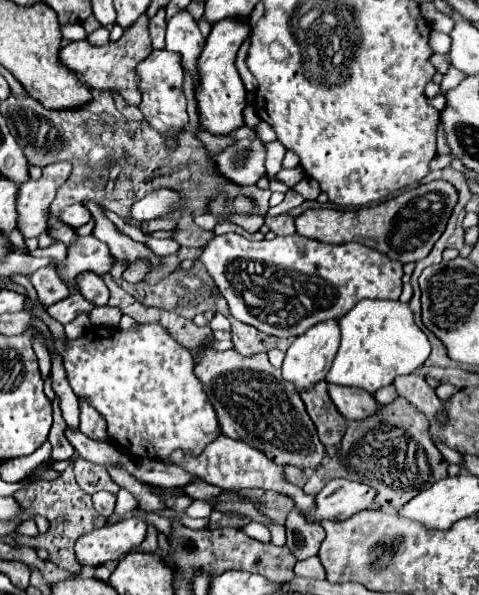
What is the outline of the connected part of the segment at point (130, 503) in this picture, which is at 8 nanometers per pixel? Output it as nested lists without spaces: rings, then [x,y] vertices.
[[[119,490],[119,492],[117,492],[117,506],[115,506],[115,512],[107,518],[107,524],[119,522],[127,512],[133,512],[135,508],[137,508],[137,500],[135,500],[127,490]]]

